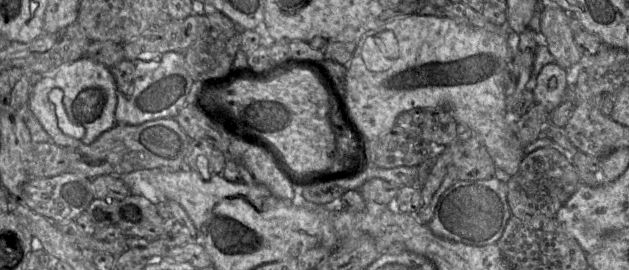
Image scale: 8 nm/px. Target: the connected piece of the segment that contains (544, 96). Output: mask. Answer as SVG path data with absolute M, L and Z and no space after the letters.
M554 62L546 64L536 78L536 87L533 90L535 103L553 111L563 101L566 87L565 69Z

